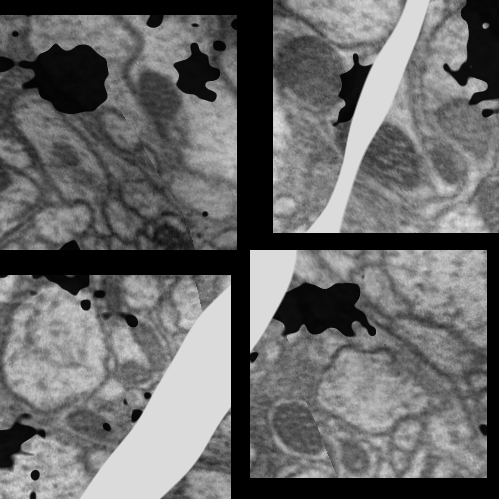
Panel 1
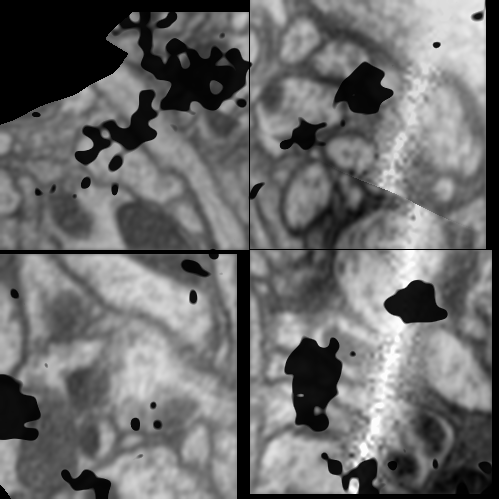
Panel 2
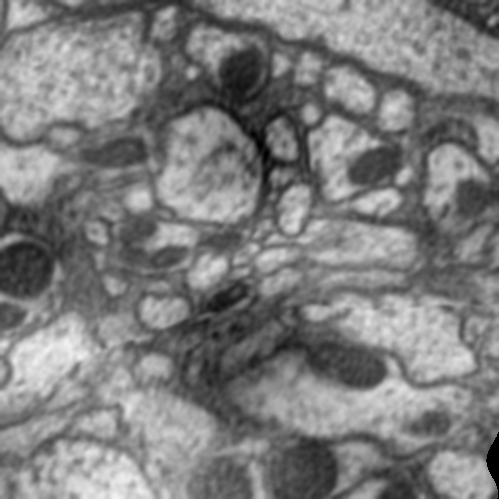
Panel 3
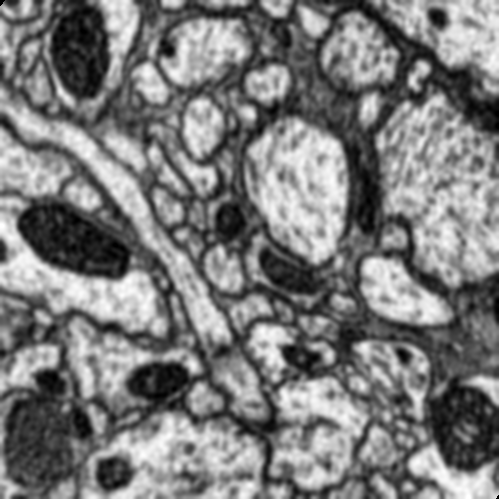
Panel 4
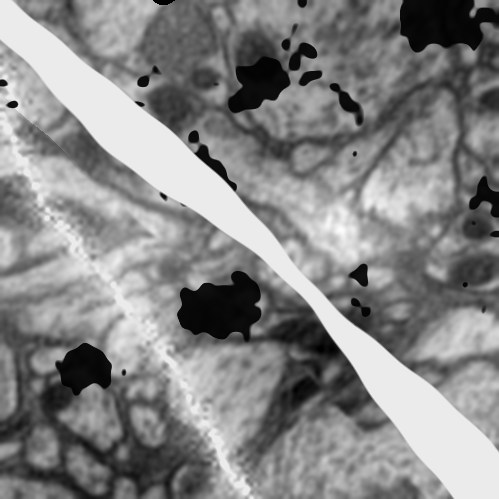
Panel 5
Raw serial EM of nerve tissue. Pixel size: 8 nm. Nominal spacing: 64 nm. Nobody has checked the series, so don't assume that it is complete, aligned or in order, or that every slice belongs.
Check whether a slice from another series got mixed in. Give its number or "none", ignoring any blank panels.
none

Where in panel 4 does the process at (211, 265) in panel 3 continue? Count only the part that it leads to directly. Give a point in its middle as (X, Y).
(223, 269)

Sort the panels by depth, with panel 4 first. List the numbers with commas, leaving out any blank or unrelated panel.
4, 2, 5, 3, 1

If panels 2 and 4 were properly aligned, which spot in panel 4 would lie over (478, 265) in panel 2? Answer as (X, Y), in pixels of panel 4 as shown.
(383, 176)

